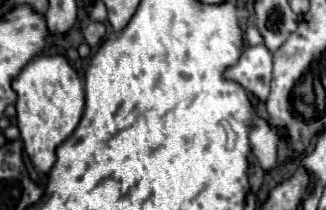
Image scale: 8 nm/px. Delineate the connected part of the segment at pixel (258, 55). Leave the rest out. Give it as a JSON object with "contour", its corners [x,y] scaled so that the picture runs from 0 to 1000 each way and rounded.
{"contour":[[[816,214],[761,224],[730,300],[693,338],[693,367],[816,481],[834,376],[834,243]]]}

